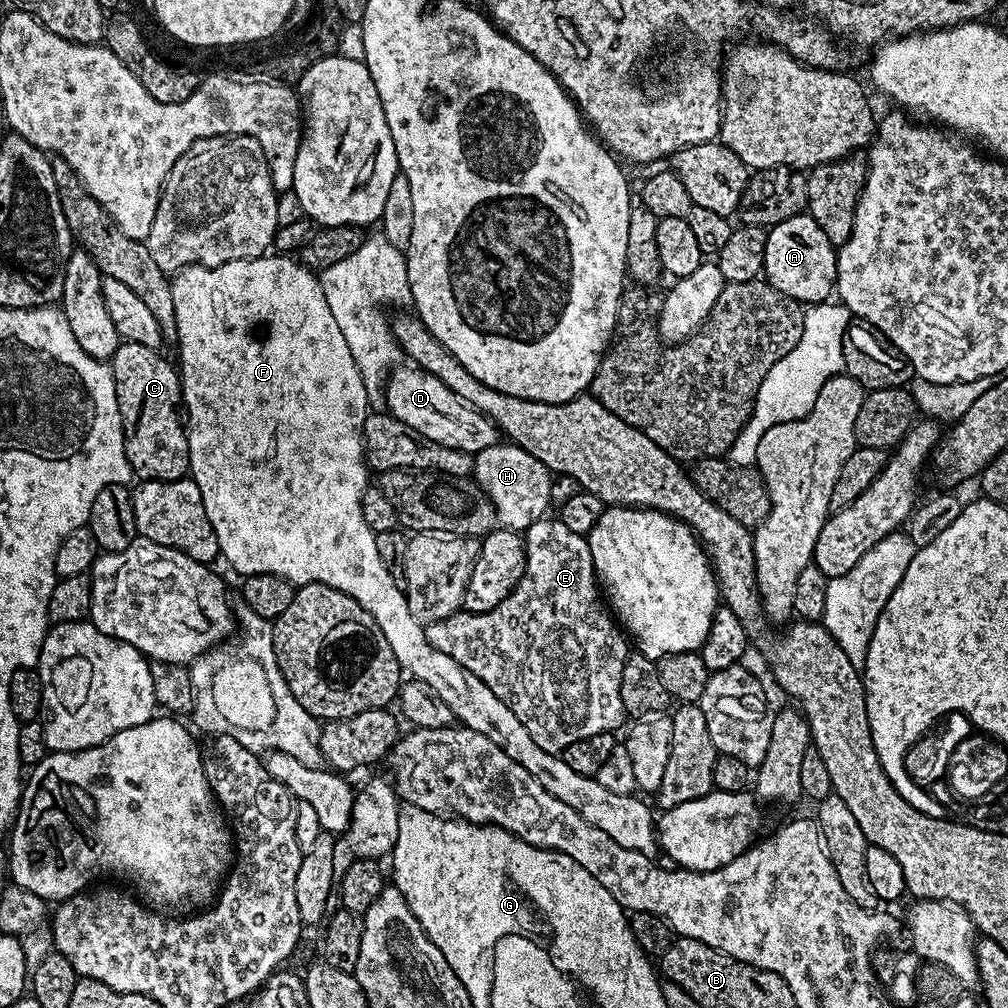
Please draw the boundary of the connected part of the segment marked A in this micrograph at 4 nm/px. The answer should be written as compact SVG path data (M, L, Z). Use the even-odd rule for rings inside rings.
M801 214L771 225L767 234L762 273L766 283L805 306L825 303L836 286L837 249L830 238L826 238L822 226L818 226L812 216Z

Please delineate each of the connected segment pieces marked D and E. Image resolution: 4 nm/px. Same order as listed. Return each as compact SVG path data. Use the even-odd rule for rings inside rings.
M415 366L404 367L391 369L382 393L383 403L388 403L387 411L398 418L398 422L410 426L410 430L422 434L430 442L438 442L438 446L450 446L463 452L475 454L486 450L486 446L497 444L498 429L490 418L458 398L458 394L454 394L450 386L438 382L434 374Z
M545 518L534 522L523 533L523 537L524 549L528 555L524 573L520 581L516 583L514 591L502 603L494 606L494 610L489 612L466 612L461 610L454 616L448 616L444 620L427 625L426 631L428 640L434 647L442 650L442 654L450 654L454 658L454 662L458 662L463 668L470 670L470 674L482 678L482 682L486 682L486 686L490 686L490 690L494 690L494 694L498 694L498 698L502 698L502 702L506 702L506 706L510 706L510 710L514 710L518 722L522 722L522 726L526 726L530 738L534 738L534 742L538 746L542 746L542 750L562 754L566 750L566 746L570 746L582 738L590 738L599 732L615 733L617 731L616 727L623 721L625 722L626 715L622 698L619 696L619 690L622 688L623 667L626 666L627 658L630 655L630 644L625 633L618 627L617 621L610 615L609 609L602 599L602 592L598 587L596 571L592 565L592 555L590 554L587 539L574 534L574 530L570 530L570 526L563 524L559 518L552 518L552 520L551 518ZM548 672L568 672L568 684L564 680L551 680L548 677Z

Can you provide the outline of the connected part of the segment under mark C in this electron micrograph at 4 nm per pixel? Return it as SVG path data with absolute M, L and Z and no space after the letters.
M123 341L112 356L110 367L116 380L116 401L124 427L124 453L132 467L133 477L140 480L183 480L188 471L188 434L182 416L176 413L182 404L180 374L175 363L160 356L157 349L138 346L138 342Z

